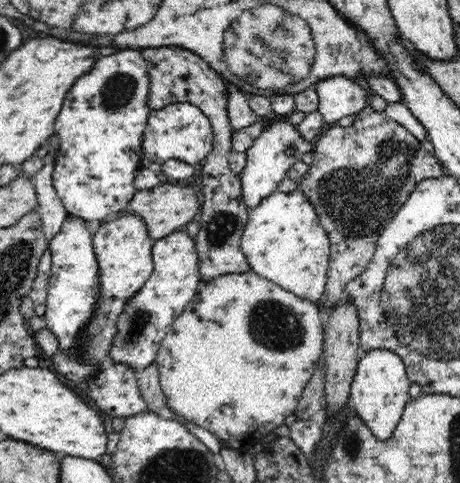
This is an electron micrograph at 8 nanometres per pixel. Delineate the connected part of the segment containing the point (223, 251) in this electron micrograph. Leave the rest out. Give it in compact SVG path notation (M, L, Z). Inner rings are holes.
M178 46L142 48L140 51L147 62L150 110L160 110L169 104L188 102L197 106L209 118L213 128L212 148L199 165L197 173L202 192L204 192L204 200L199 206L197 216L201 226L194 237L195 248L199 255L198 268L201 280L206 282L224 276L224 274L240 274L250 271L247 257L241 246L250 208L244 203L244 197L242 197L242 181L229 163L229 156L233 154L231 138L235 128L229 121L227 90L223 76L202 57Z

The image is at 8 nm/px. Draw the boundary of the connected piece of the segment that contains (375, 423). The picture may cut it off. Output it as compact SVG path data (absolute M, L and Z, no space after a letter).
M384 347L362 352L348 395L348 406L360 415L378 438L388 438L401 419L405 404L411 399L409 377L400 355Z

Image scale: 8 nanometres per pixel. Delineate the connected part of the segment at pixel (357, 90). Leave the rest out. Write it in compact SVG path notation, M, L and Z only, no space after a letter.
M344 75L321 78L312 88L317 92L325 127L337 124L344 116L358 114L367 105L366 89Z

